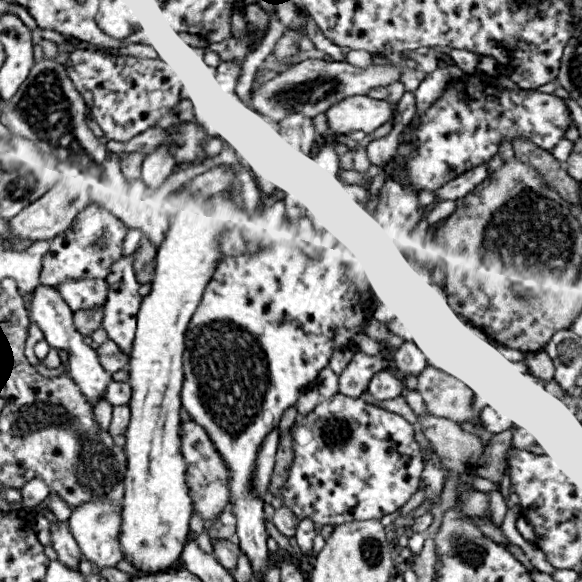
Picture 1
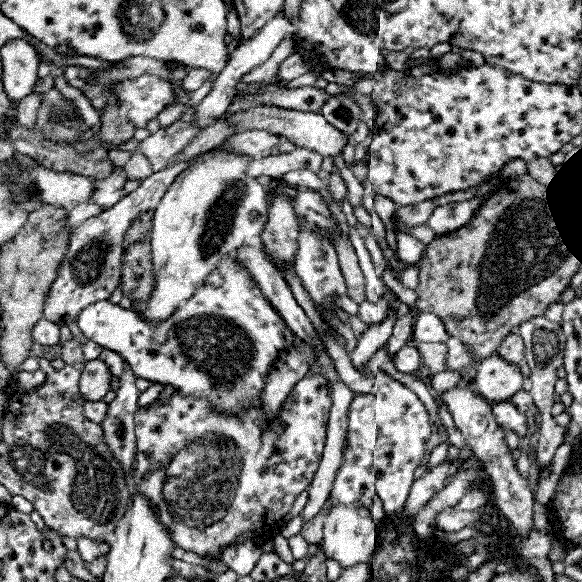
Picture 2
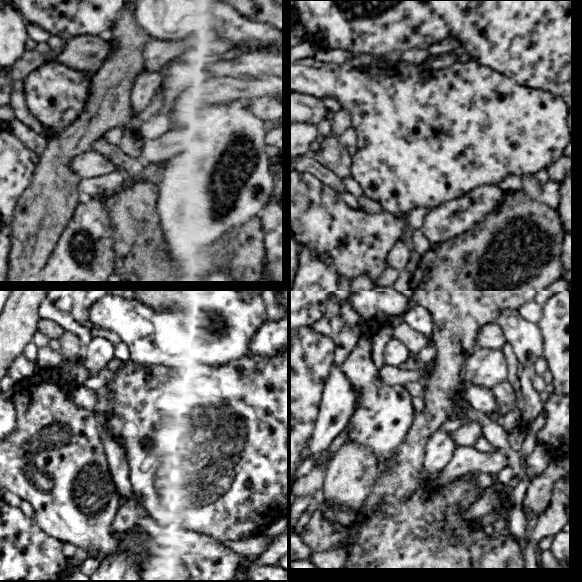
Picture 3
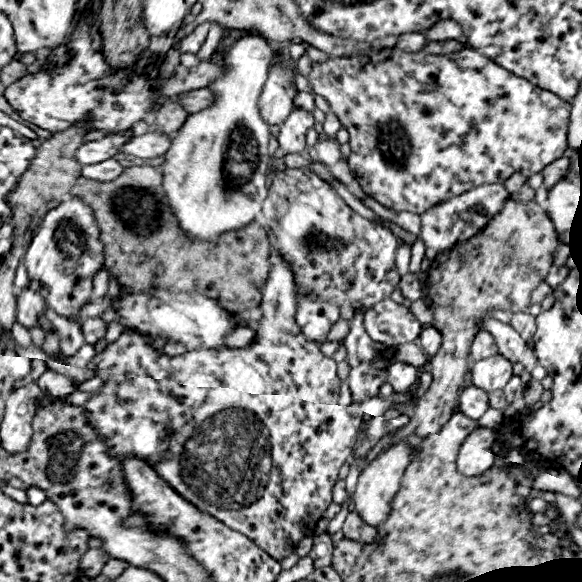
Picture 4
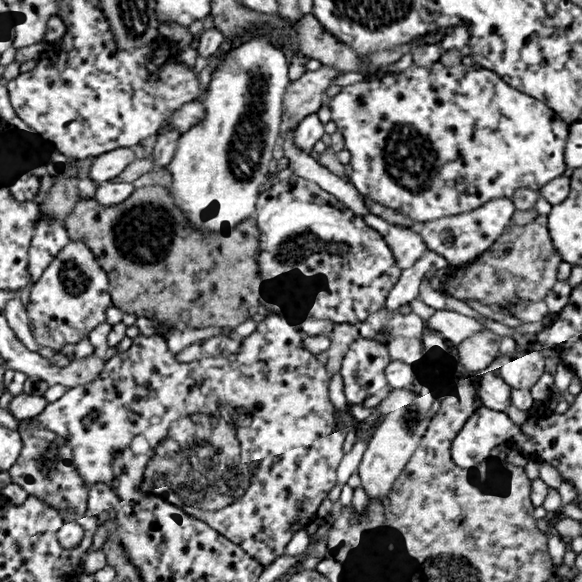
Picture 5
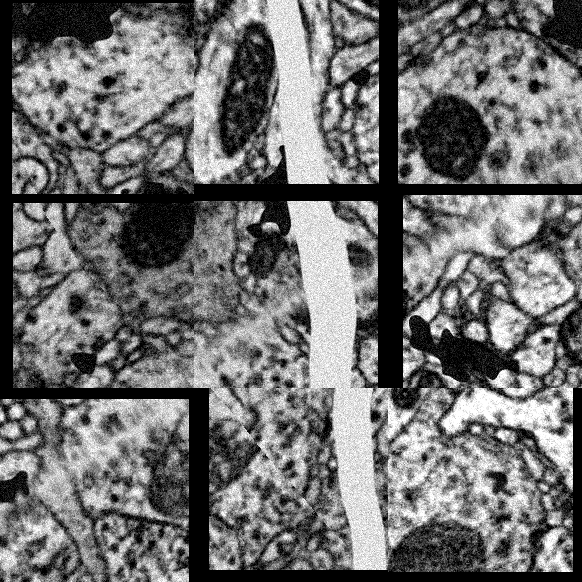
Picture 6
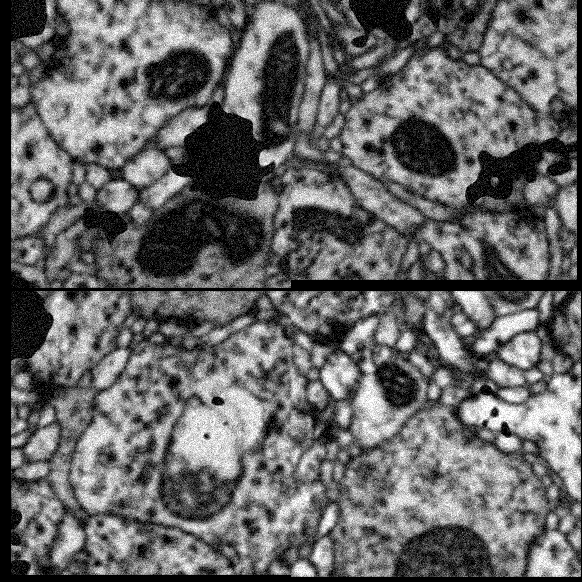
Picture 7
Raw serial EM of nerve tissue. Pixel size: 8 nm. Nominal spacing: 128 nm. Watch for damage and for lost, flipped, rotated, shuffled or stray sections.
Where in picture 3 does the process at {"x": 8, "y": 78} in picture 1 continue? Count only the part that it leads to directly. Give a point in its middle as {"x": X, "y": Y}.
{"x": 7, "y": 28}

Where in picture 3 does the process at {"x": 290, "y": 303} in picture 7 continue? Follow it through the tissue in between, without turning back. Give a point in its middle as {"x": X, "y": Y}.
{"x": 355, "y": 243}

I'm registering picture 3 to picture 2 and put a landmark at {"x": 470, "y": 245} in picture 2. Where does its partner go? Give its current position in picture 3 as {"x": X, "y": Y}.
{"x": 454, "y": 253}

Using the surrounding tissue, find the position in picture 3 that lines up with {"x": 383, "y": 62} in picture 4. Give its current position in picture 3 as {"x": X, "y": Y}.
{"x": 396, "y": 71}

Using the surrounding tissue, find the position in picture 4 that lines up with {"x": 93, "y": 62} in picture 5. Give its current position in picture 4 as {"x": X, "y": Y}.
{"x": 90, "y": 62}

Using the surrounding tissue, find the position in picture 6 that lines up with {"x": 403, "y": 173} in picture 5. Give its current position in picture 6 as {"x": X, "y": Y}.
{"x": 437, "y": 158}

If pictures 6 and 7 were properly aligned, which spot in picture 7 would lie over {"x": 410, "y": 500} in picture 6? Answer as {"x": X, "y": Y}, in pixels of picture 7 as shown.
{"x": 418, "y": 505}

